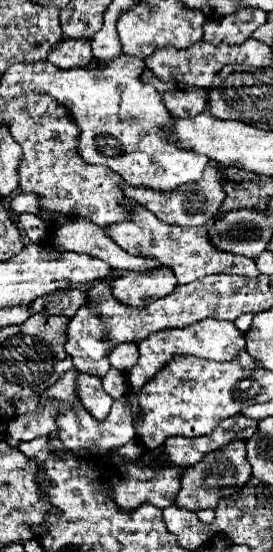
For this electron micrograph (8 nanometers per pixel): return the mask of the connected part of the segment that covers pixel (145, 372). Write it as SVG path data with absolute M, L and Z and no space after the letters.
M206 319L206 321L198 321L190 327L182 327L182 329L164 329L158 333L152 333L150 337L142 339L136 343L140 357L138 363L128 371L128 383L130 383L130 391L134 395L138 395L144 387L146 381L150 381L162 367L166 367L174 357L178 355L194 355L194 357L208 357L212 361L232 361L232 357L238 357L240 351L244 351L246 341L244 341L244 333L240 333L236 329L236 325L232 321L218 321L218 319Z

